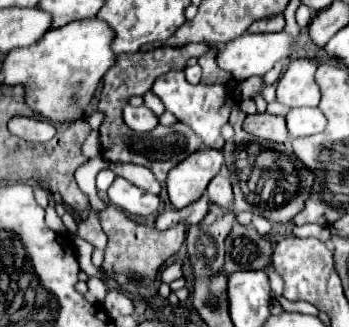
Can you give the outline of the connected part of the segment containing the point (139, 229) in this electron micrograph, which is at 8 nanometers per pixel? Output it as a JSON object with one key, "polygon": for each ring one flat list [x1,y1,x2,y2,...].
{"polygon":[[109,206,105,212,101,212,101,226,107,234,107,248,105,248,105,260,101,264,103,274,121,288,127,296,133,298,151,298,157,294,157,278,159,268,171,258,181,244,185,242,185,224,179,222,171,226,165,232,159,232,157,228,149,228,145,224,137,224,125,216,121,208]]}

